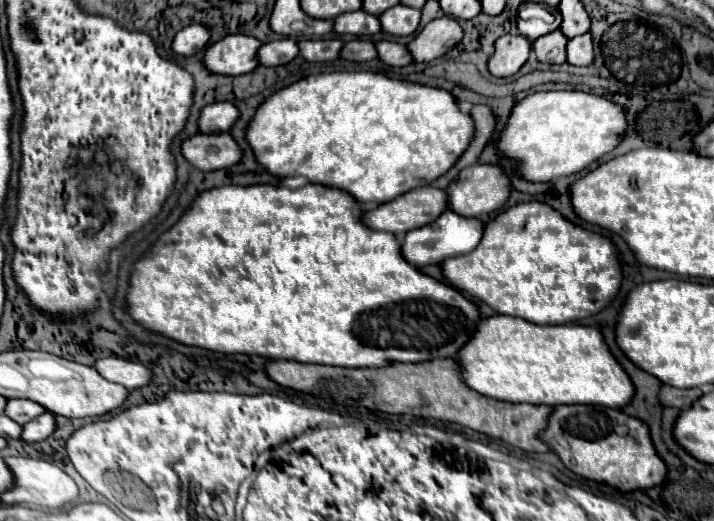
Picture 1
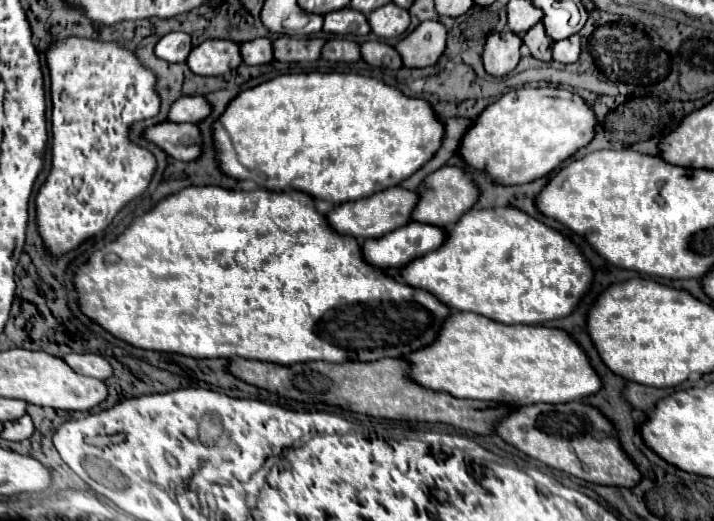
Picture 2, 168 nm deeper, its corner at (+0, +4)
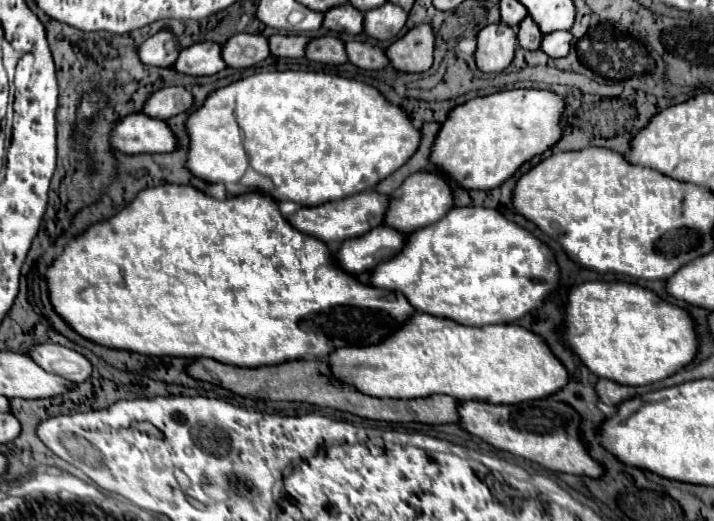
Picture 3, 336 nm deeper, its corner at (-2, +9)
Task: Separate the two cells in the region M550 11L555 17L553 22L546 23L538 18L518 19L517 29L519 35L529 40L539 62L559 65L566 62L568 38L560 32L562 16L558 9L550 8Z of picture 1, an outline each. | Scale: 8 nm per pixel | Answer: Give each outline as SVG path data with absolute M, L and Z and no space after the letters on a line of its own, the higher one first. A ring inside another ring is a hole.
M550 8L550 11L552 11L553 17L555 17L555 20L550 23L543 22L543 20L538 18L527 20L518 19L518 34L525 37L526 40L529 40L529 43L533 43L533 40L537 40L540 36L549 34L549 32L554 32L554 30L558 30L561 25L562 16L556 8Z
M558 29L533 40L531 49L535 52L539 62L559 65L566 62L567 42L568 38Z

